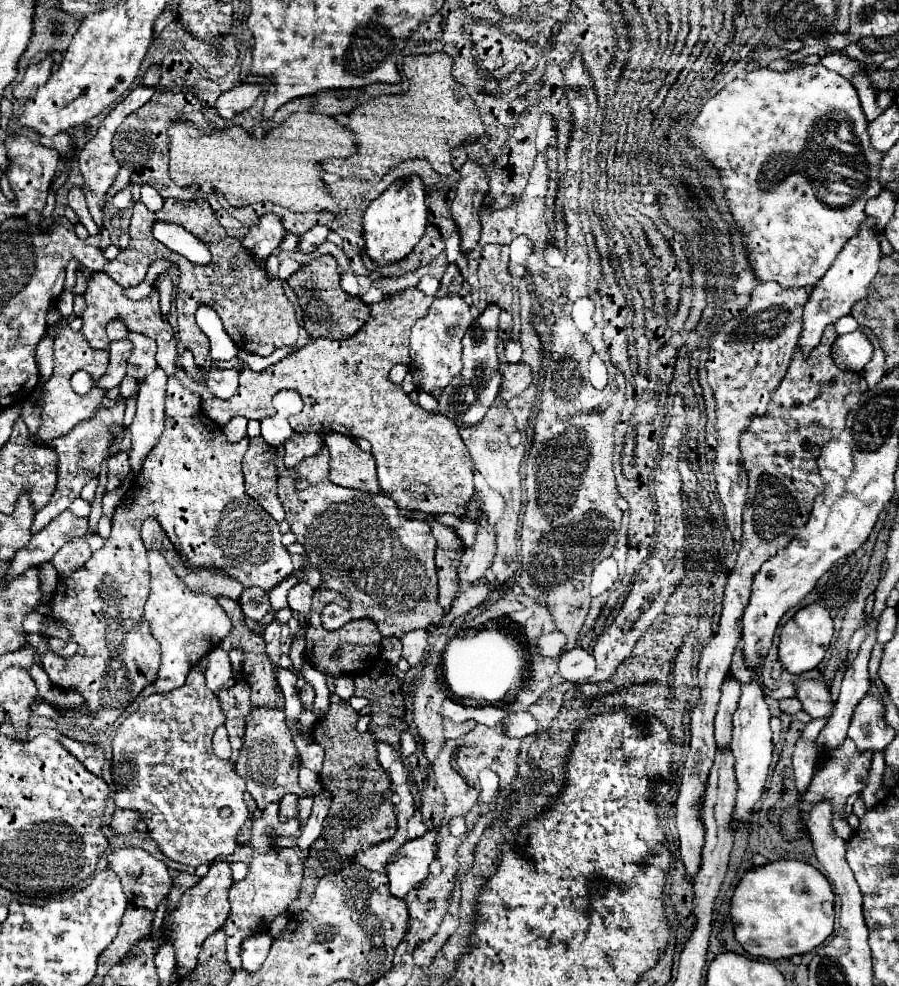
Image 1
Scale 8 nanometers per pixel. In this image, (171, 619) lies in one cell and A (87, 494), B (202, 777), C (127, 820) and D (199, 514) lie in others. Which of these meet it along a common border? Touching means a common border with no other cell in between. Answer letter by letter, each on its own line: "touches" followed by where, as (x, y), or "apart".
A: apart
B: touches (179, 687)
C: apart
D: touches (146, 620)

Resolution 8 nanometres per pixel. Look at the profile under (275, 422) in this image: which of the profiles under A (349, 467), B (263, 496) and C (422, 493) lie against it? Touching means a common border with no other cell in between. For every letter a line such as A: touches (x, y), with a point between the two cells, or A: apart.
A: apart
B: touches (267, 441)
C: touches (291, 426)

